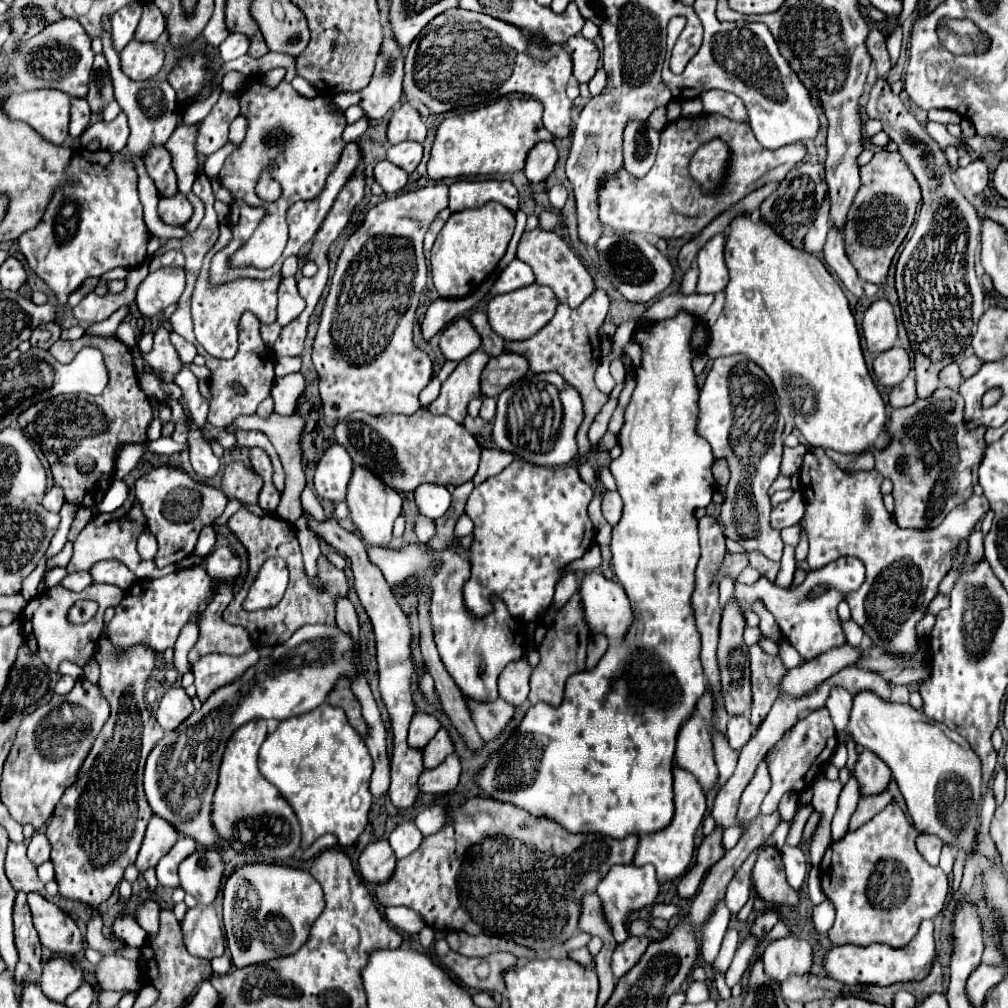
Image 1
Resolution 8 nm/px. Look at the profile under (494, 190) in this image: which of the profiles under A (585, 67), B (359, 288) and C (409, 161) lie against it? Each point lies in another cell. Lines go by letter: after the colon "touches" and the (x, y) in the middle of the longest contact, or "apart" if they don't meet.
A: apart
B: touches (447, 195)
C: apart

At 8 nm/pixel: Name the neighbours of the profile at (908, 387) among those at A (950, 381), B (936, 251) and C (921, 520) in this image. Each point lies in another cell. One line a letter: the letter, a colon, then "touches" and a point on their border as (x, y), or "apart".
A: apart
B: touches (915, 383)
C: touches (907, 405)

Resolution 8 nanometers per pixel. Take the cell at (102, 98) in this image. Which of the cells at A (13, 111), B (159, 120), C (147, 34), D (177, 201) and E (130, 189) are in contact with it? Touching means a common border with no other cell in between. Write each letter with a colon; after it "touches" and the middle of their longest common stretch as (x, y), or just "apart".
A: apart
B: touches (109, 74)
C: apart
D: apart
E: apart

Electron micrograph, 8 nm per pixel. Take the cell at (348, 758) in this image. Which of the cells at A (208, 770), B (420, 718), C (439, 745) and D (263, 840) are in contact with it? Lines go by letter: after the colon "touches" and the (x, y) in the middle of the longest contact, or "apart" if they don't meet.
A: touches (301, 713)
B: apart
C: apart
D: touches (278, 789)

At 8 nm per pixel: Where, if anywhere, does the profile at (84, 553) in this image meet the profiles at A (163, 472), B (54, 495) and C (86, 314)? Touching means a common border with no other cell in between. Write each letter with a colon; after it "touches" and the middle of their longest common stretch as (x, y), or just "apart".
A: touches (141, 509)
B: apart
C: apart

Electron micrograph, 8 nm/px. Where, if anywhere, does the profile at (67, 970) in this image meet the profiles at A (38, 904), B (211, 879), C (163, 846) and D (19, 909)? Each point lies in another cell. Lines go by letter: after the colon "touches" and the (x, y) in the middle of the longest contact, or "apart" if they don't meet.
A: touches (61, 955)
B: apart
C: apart
D: touches (41, 973)

